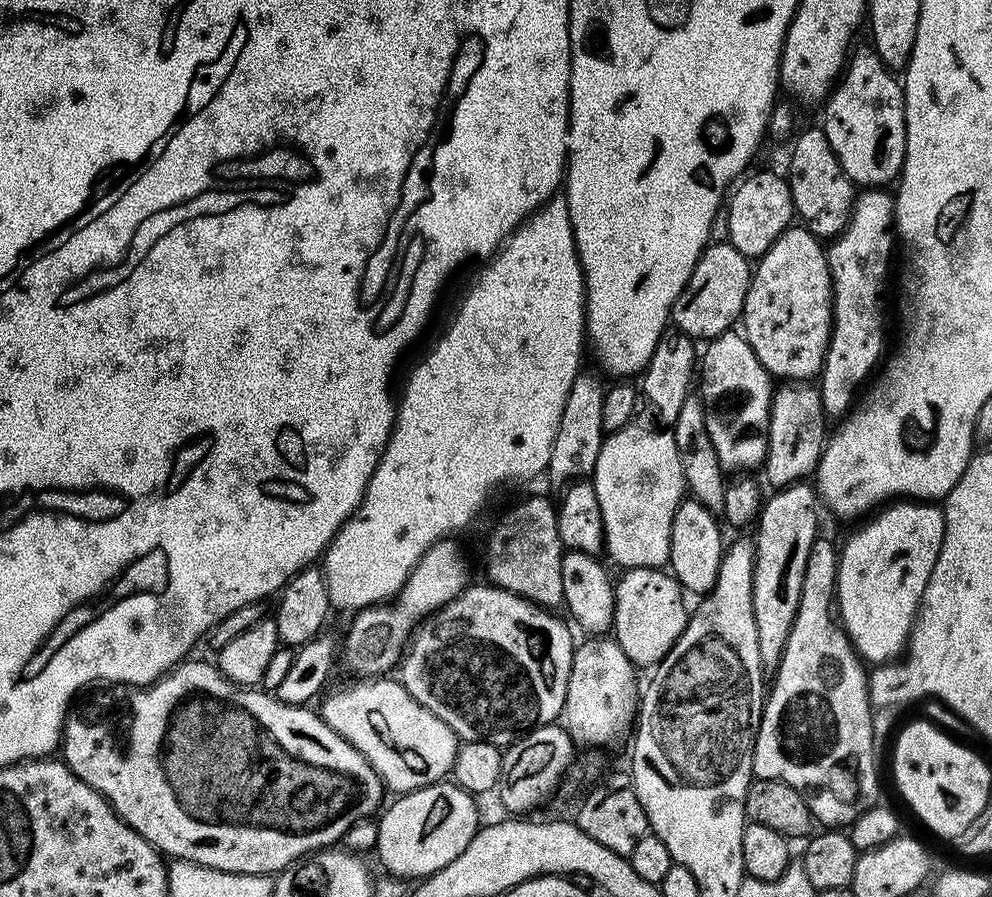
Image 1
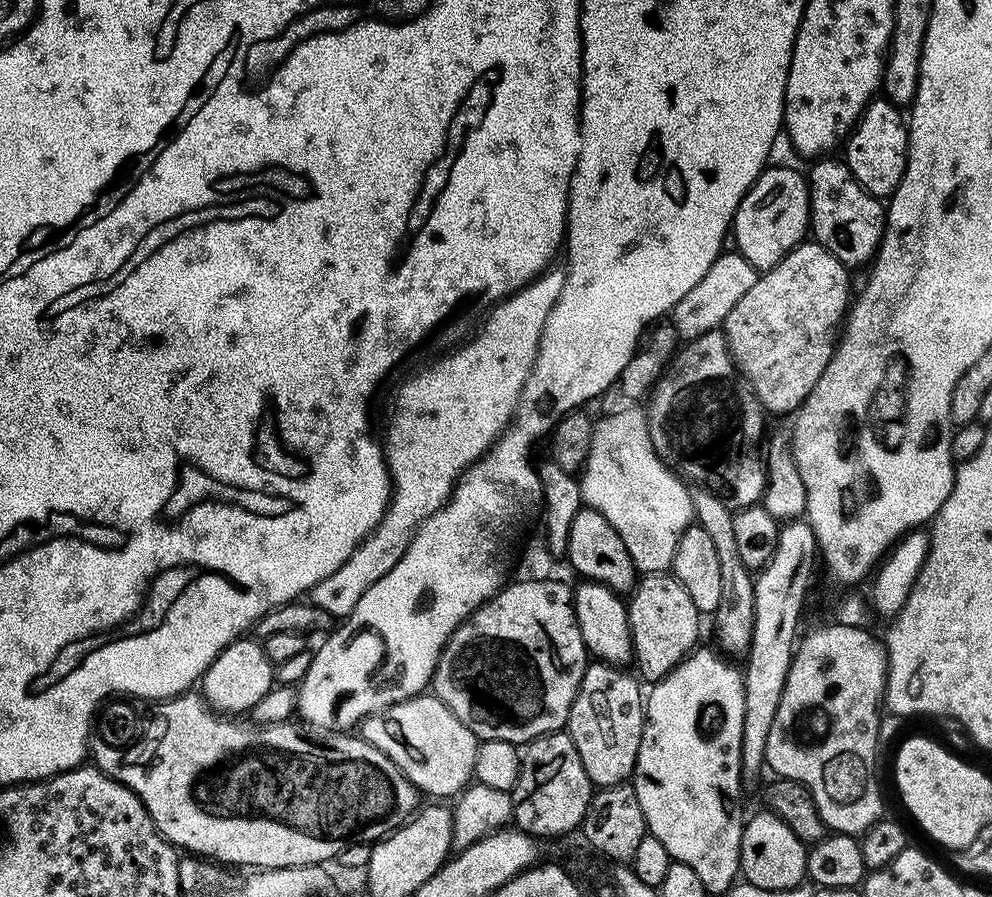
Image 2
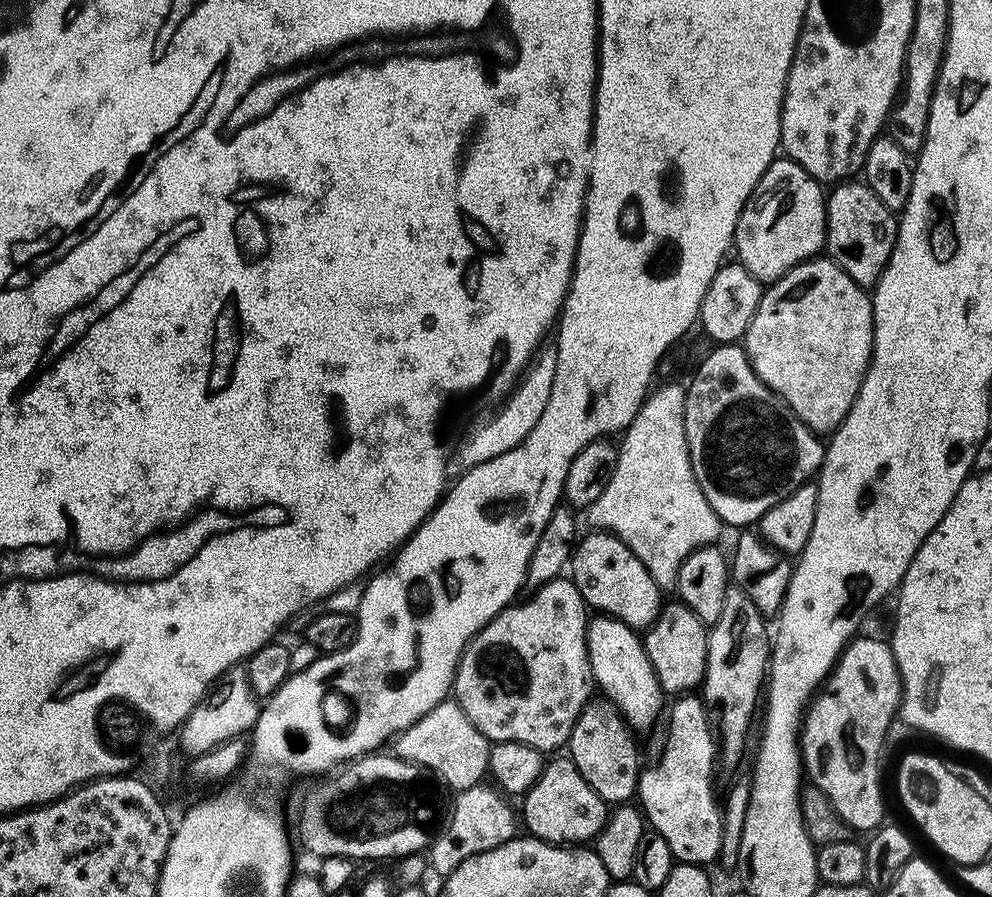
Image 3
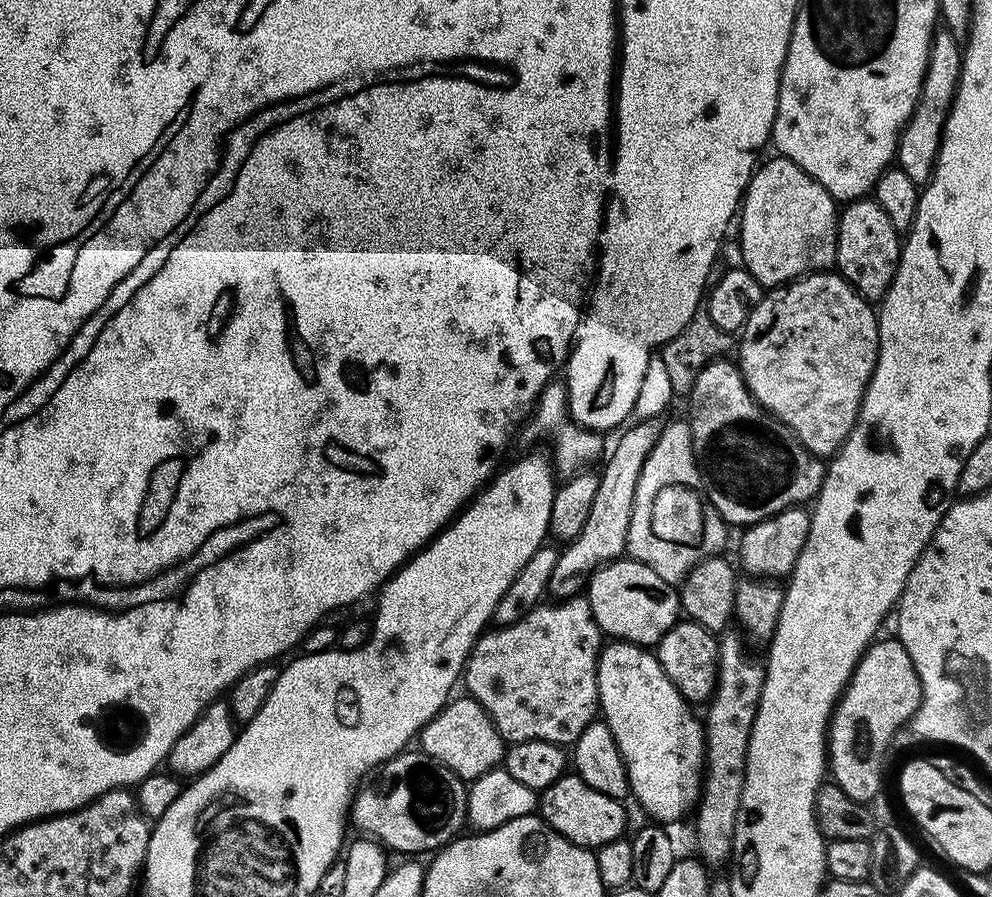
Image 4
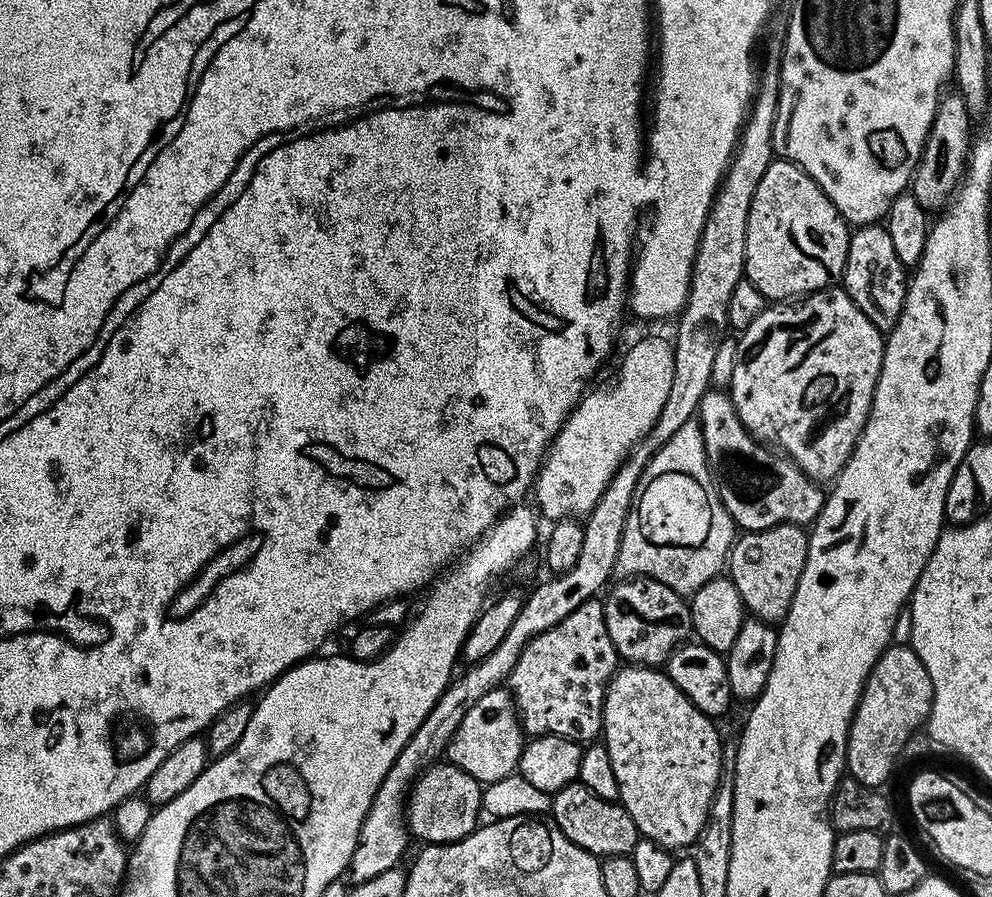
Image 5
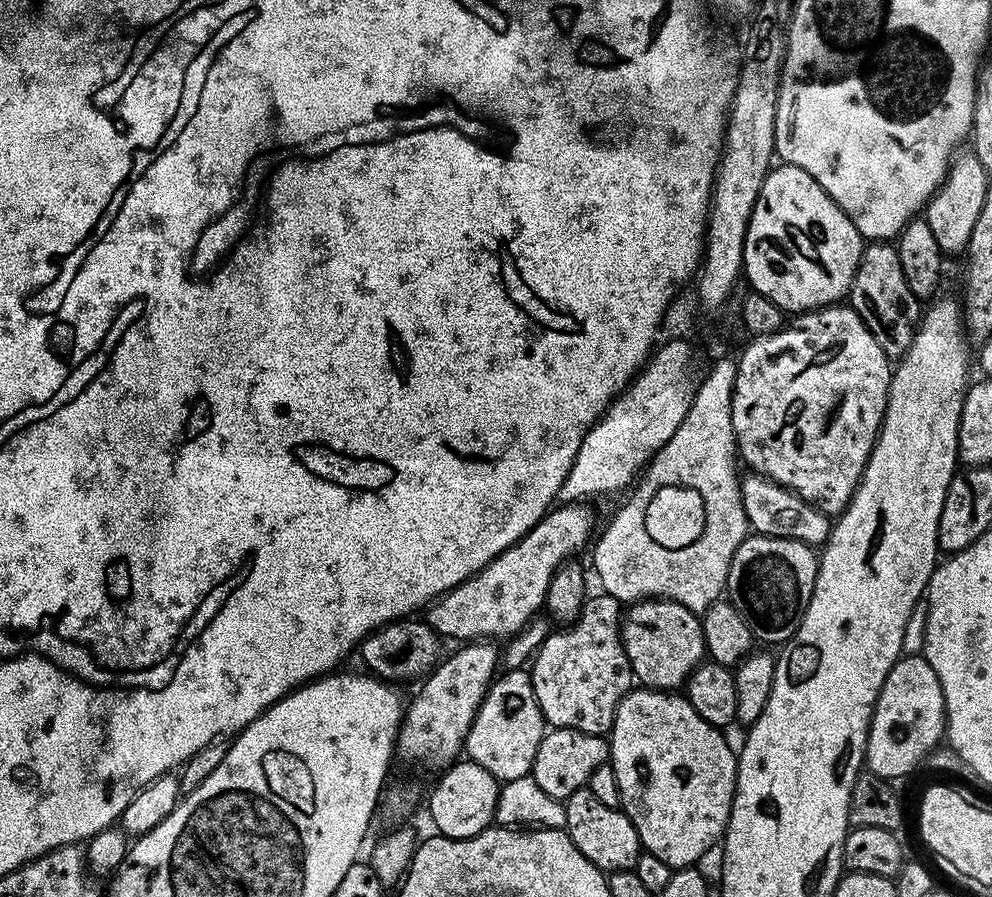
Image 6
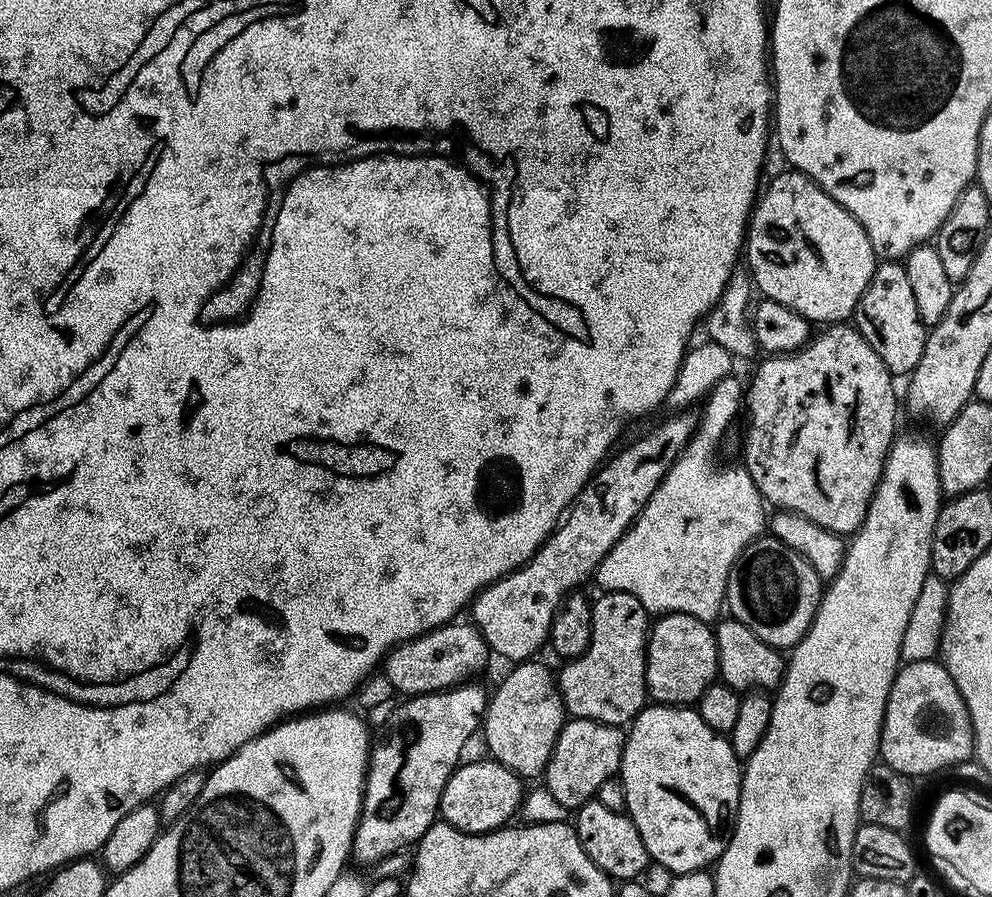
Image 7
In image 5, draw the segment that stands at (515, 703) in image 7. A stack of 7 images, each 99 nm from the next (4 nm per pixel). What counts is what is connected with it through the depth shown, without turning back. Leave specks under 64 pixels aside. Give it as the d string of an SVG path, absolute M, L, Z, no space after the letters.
M501 686L482 694L466 718L458 726L451 742L448 744L447 759L456 764L466 774L470 774L481 786L498 782L511 776L520 766L520 755L526 743L526 733L516 711L516 701L507 687Z

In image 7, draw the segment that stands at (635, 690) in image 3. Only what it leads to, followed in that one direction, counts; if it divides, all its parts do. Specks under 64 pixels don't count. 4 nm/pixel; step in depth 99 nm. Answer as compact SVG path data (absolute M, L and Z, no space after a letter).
M653 703L641 708L626 732L618 779L626 790L626 815L638 826L649 857L673 874L715 865L736 826L741 775L742 760L734 754L731 739L710 730L695 707Z

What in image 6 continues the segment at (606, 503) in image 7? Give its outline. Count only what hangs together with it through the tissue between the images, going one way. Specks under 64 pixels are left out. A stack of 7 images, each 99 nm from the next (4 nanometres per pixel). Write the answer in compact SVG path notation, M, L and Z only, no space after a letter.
M584 502L563 503L561 506L553 507L548 515L536 523L518 543L493 558L482 571L468 580L463 580L459 586L444 593L426 612L426 622L433 632L444 638L457 636L460 642L480 642L485 638L500 642L500 639L503 641L505 638L519 634L539 613L536 611L539 608L541 611L545 607L550 582L558 569L564 563L579 557L576 555L584 547L586 547L585 549L589 547L590 541L593 539L592 527L596 524L596 516L587 507L589 505Z

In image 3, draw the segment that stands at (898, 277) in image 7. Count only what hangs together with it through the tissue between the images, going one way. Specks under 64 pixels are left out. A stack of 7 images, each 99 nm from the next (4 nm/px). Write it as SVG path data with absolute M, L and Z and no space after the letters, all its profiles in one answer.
M848 178L833 188L836 189L829 191L826 196L828 221L824 242L827 255L858 287L871 290L876 287L894 250L897 217L863 179Z

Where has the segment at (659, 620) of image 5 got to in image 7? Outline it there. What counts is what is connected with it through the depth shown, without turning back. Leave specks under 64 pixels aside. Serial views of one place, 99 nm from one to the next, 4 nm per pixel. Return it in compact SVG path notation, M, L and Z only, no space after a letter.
M669 612L657 620L660 621L657 624L655 621L648 633L647 695L658 704L695 705L718 676L718 650L713 625L681 612Z

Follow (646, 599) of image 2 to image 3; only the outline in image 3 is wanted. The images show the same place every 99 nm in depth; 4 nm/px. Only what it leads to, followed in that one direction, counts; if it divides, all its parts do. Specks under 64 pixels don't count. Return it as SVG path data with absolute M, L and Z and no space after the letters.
M683 602L665 603L656 616L656 621L643 633L644 649L654 666L654 674L665 694L688 694L699 689L704 683L706 670L706 642L709 625L701 622L698 614L690 610Z

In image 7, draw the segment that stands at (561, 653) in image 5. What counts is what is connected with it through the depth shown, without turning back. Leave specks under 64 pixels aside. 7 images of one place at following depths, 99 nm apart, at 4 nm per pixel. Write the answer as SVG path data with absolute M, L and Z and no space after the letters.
M605 591L591 605L590 646L577 660L563 665L558 687L569 717L599 720L601 724L627 725L646 704L646 662L650 614L628 592Z

